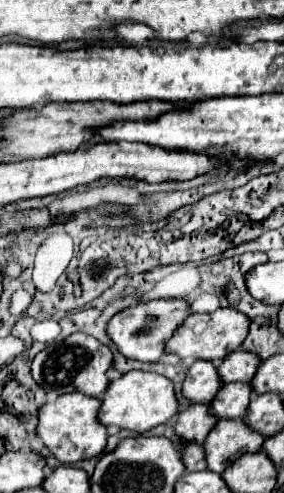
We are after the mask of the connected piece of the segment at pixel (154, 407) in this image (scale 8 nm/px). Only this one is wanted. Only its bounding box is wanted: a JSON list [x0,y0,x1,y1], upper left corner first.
[99,371,177,433]

